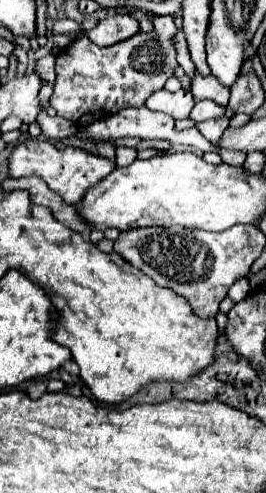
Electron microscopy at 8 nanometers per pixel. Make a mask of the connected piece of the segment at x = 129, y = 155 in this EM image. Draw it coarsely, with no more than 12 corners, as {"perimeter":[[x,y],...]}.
{"perimeter":[[116,147],[116,165],[126,167],[138,157],[134,147]]}

